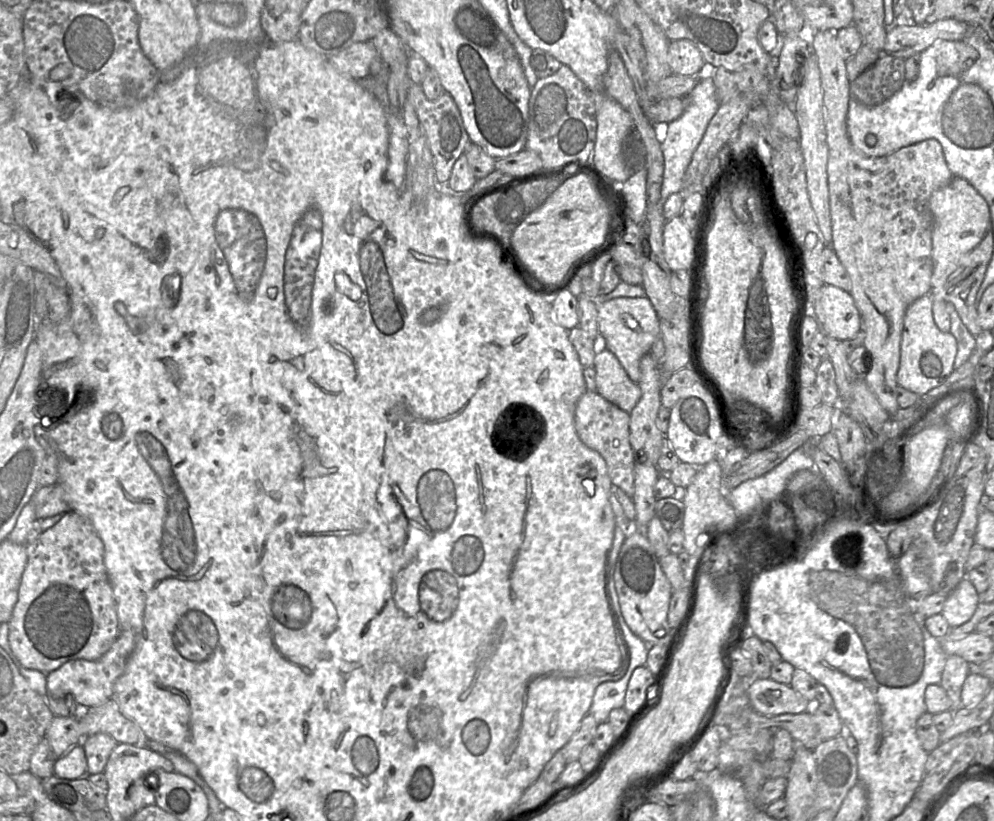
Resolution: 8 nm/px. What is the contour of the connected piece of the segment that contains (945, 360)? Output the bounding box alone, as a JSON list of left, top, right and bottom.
[897,294,958,396]

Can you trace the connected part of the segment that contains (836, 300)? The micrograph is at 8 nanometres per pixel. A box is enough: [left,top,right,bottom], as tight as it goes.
[813,284,862,341]

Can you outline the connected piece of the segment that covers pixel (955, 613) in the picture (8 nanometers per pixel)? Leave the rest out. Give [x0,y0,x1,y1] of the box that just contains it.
[942,578,978,628]

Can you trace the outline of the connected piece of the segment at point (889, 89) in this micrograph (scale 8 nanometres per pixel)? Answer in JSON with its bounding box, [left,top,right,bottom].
[850,54,905,107]

